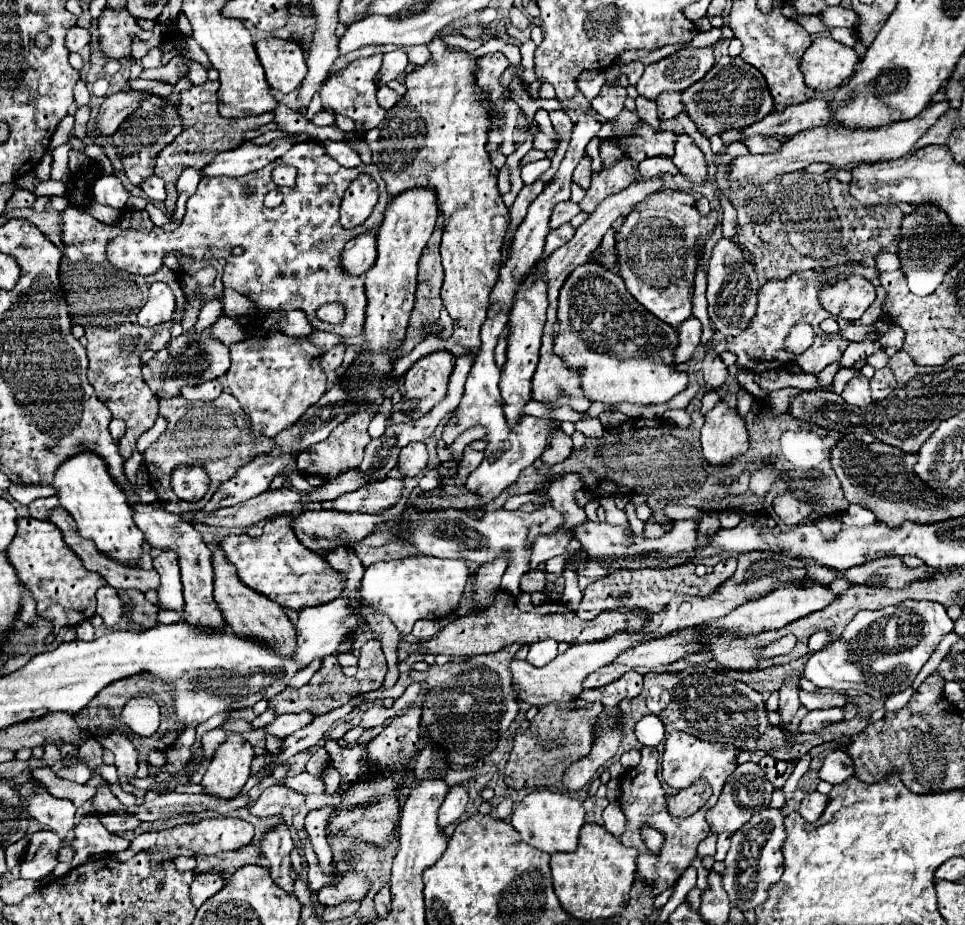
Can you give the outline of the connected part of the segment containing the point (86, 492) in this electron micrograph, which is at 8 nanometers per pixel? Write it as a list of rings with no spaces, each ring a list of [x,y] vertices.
[[[82,450],[68,460],[64,460],[56,474],[52,488],[58,490],[58,500],[64,510],[76,520],[78,530],[84,538],[92,538],[100,552],[112,556],[120,564],[136,566],[142,554],[142,532],[134,524],[134,508],[126,502],[126,492],[122,486],[110,476],[108,466],[102,456],[92,450]]]

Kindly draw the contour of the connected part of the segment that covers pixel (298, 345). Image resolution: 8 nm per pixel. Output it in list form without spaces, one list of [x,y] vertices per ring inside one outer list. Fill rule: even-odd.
[[[254,302],[252,306],[258,318],[254,324],[244,326],[248,336],[230,346],[232,366],[226,372],[226,380],[230,386],[230,394],[250,416],[252,428],[272,438],[276,436],[276,432],[288,428],[288,424],[294,424],[308,410],[308,406],[320,400],[320,396],[326,392],[326,374],[320,368],[322,350],[308,336],[294,338],[276,328],[262,328],[258,324],[266,318],[280,320],[286,312],[280,310],[260,314]]]

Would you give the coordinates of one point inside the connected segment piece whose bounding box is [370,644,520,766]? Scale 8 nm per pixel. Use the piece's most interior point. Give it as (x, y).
(466, 710)

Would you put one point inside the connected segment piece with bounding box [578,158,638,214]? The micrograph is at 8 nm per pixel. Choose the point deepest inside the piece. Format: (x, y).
(611, 179)

